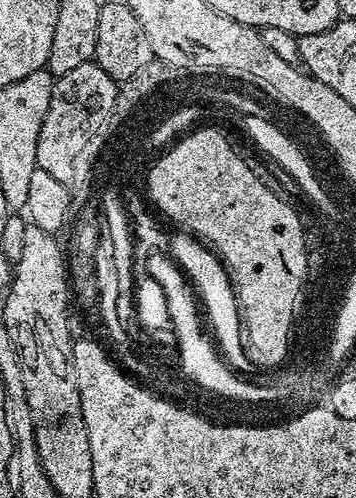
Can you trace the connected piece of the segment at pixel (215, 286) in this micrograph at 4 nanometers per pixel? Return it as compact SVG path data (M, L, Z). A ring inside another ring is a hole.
M179 233L176 239L174 237L170 240L169 254L183 268L188 280L193 284L194 290L201 300L202 310L209 320L209 327L213 335L213 330L215 330L216 336L214 335L214 338L217 340L217 347L221 352L222 358L240 376L250 376L249 373L251 367L253 368L253 363L251 359L247 360L246 353L248 354L248 352L245 350L245 339L241 334L239 305L235 301L235 293L224 264L220 263L214 254L204 244L200 243L198 239L186 233Z

